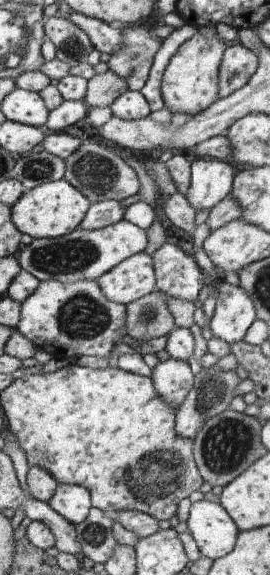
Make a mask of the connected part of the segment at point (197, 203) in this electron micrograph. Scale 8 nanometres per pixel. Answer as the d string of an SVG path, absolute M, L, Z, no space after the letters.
M197 158L193 161L185 186L189 189L186 197L195 211L212 209L230 194L237 171L238 168L230 161L216 158Z

